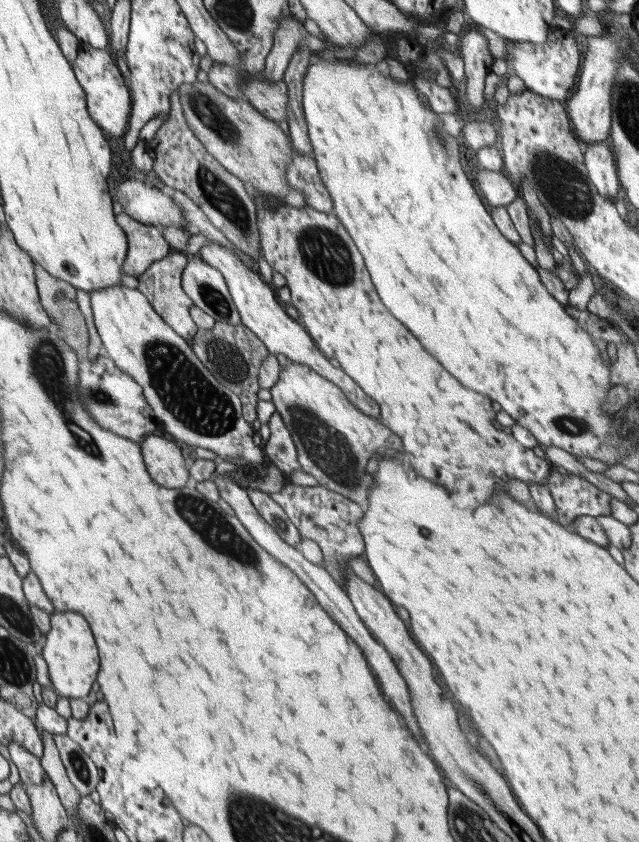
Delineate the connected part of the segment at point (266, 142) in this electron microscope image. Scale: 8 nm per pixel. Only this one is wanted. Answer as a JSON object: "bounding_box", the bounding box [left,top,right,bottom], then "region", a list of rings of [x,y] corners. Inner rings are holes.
{"bounding_box":[176,82,308,208],"region":[[[209,82],[184,83],[176,93],[179,94],[188,126],[206,152],[216,158],[230,174],[252,184],[263,194],[281,198],[286,205],[294,208],[308,205],[307,196],[291,187],[287,181],[285,174],[293,159],[293,143],[276,122],[258,112],[248,101],[226,96]]]}

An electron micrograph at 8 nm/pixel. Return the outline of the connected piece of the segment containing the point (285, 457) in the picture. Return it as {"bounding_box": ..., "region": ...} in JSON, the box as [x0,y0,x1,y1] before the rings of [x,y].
{"bounding_box":[263,411,301,475],"region":[[[278,411],[271,416],[267,426],[270,433],[267,441],[263,442],[263,448],[268,460],[288,475],[294,470],[301,470],[296,445]]]}

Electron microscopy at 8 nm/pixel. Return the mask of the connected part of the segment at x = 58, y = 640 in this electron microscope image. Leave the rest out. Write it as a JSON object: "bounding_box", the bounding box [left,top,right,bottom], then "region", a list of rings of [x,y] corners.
{"bounding_box":[42,611,100,699],"region":[[[58,611],[50,614],[51,628],[42,656],[49,666],[51,683],[62,697],[84,699],[96,682],[100,668],[99,650],[94,634],[84,616],[75,611]]]}

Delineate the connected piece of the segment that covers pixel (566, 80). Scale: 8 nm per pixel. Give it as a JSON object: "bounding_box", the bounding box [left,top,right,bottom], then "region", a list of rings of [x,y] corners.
{"bounding_box":[506,31,580,104],"region":[[[553,31],[548,34],[548,41],[544,45],[534,43],[507,43],[506,58],[509,72],[518,76],[526,88],[536,94],[544,95],[563,104],[568,101],[568,95],[573,92],[574,82],[580,70],[580,54],[578,48],[578,37],[572,31]]]}

